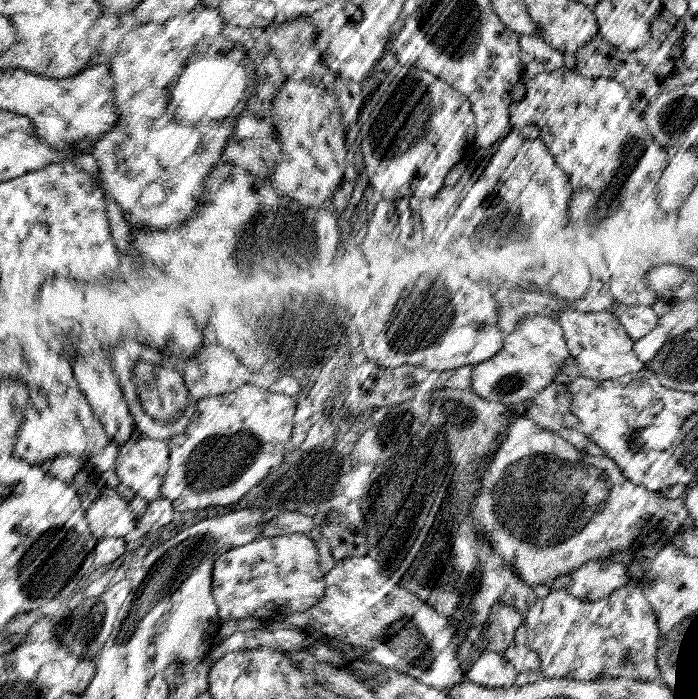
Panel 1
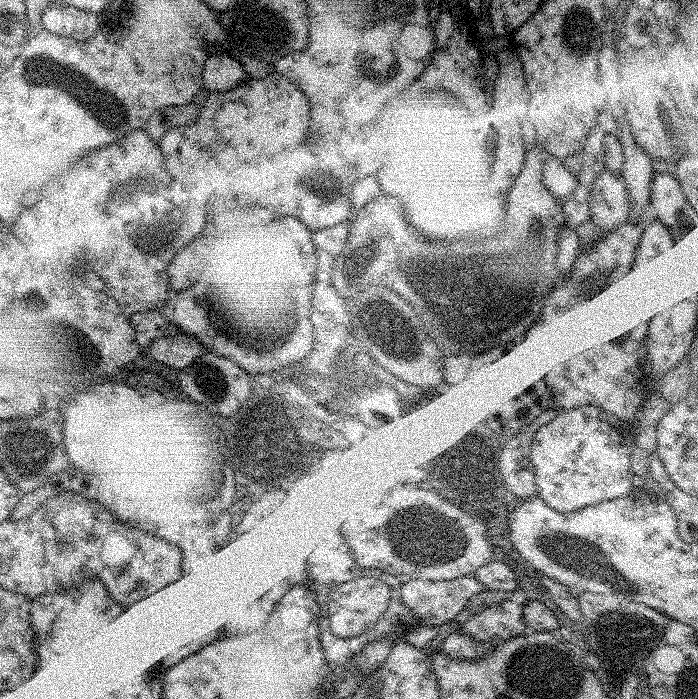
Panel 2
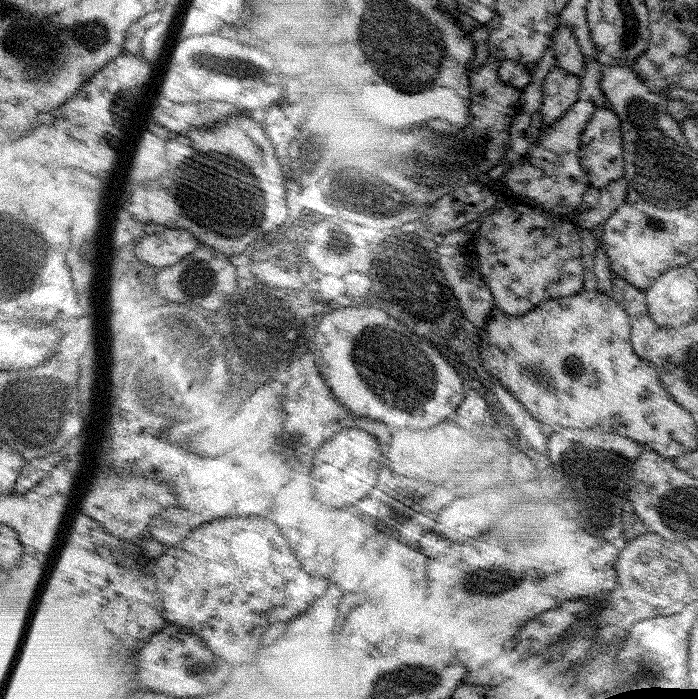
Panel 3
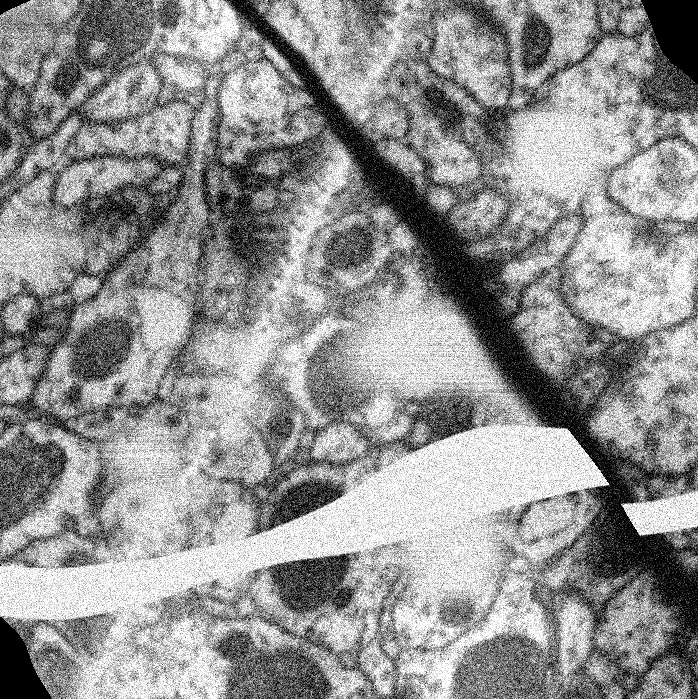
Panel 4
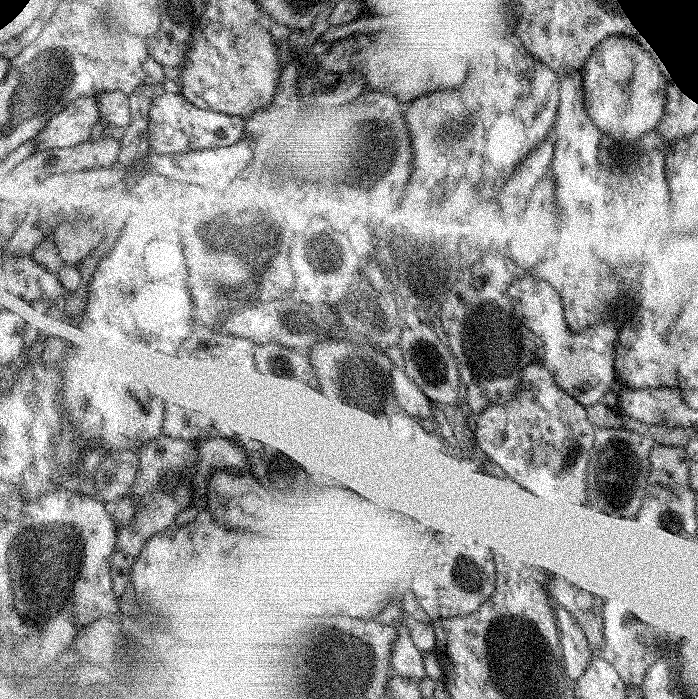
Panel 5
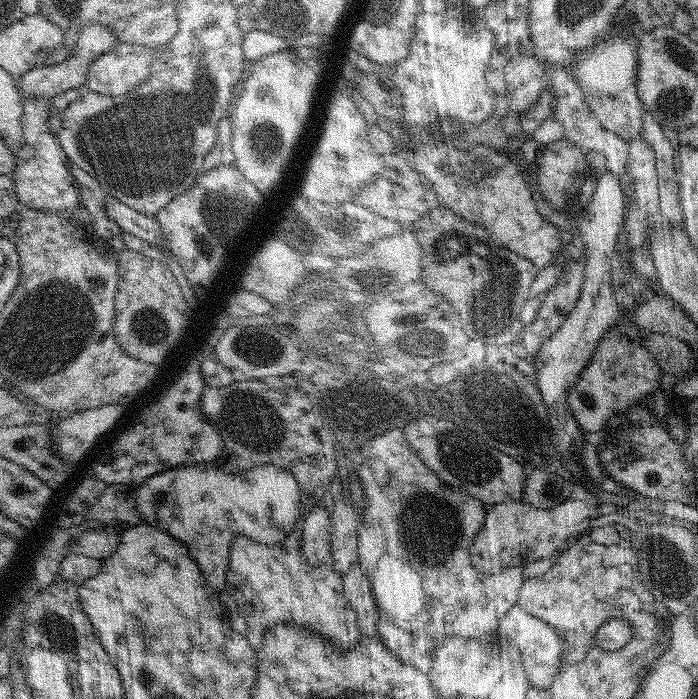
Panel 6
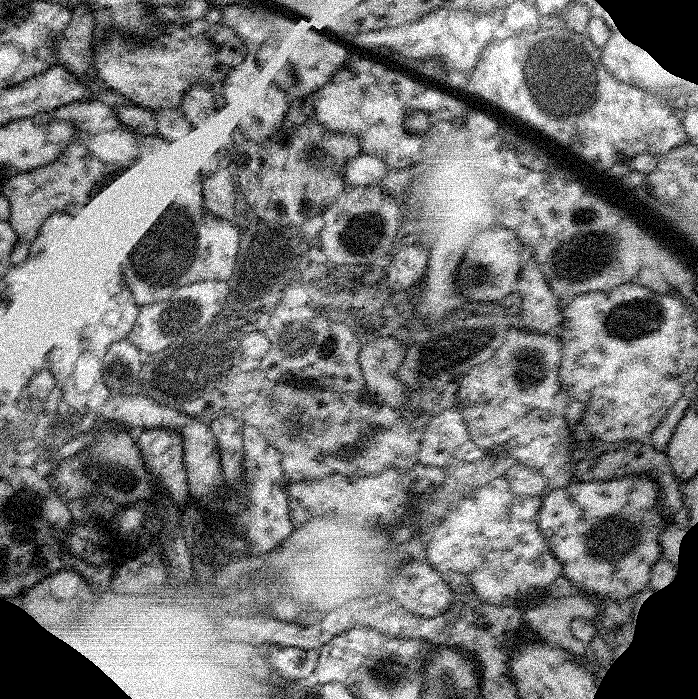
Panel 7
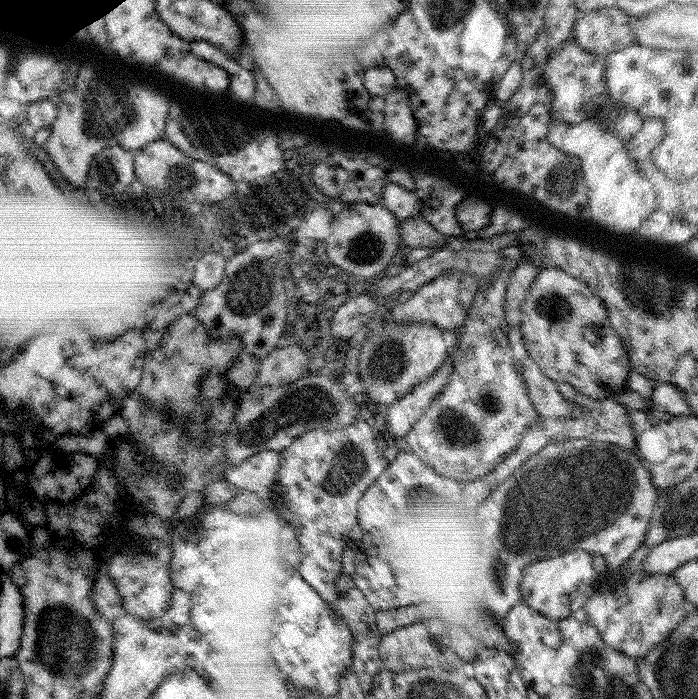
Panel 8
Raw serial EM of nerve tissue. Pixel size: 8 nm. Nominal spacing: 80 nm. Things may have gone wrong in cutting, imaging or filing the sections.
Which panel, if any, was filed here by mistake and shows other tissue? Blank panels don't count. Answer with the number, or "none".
none

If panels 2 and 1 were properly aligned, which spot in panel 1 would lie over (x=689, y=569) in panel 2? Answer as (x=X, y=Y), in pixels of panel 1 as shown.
(x=136, y=686)

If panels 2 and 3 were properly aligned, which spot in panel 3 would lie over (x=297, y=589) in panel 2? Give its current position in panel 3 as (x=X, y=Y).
(x=269, y=448)

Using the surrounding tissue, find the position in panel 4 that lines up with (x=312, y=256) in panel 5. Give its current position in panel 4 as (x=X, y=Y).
(x=337, y=250)

